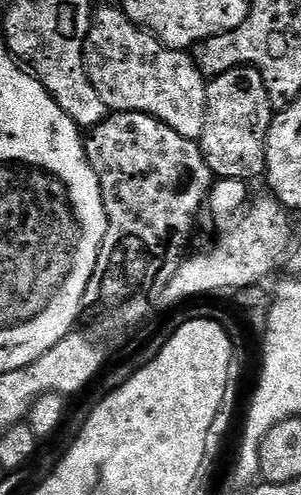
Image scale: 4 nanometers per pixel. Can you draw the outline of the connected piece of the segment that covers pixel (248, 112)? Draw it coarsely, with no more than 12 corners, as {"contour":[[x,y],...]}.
{"contour":[[238,66],[207,83],[197,139],[216,179],[262,179],[273,107]]}

